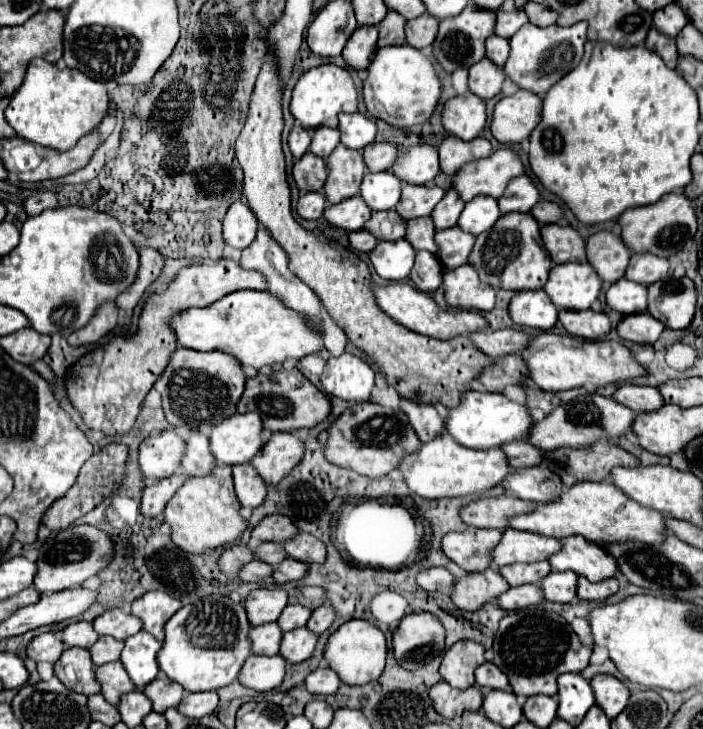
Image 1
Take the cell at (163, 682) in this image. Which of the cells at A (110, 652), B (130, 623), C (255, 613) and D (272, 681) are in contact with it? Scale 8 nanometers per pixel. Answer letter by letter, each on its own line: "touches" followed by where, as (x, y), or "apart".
A: apart
B: apart
C: apart
D: apart

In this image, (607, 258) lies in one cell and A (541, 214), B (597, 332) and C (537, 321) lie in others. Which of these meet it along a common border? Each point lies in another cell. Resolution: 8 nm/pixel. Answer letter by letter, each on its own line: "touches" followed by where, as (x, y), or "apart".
A: apart
B: apart
C: apart

